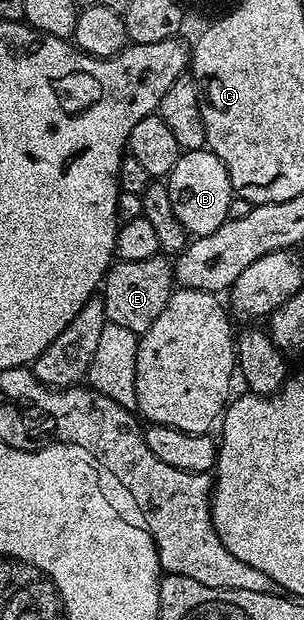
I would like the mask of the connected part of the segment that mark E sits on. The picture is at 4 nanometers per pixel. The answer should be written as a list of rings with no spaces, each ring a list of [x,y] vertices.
[[[156,255],[149,259],[136,261],[116,260],[108,268],[107,276],[103,279],[101,296],[103,299],[103,312],[106,320],[120,327],[125,327],[136,335],[142,335],[149,327],[153,327],[153,319],[165,311],[173,292],[173,265],[166,256]]]

